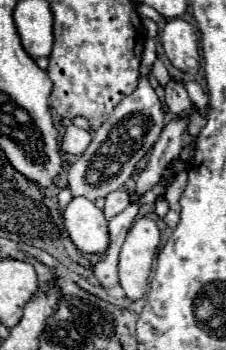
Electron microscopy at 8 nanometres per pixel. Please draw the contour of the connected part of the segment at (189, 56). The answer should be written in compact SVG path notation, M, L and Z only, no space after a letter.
M174 18L168 20L162 34L160 34L164 52L174 68L182 72L196 72L200 66L200 52L194 28L182 20Z

